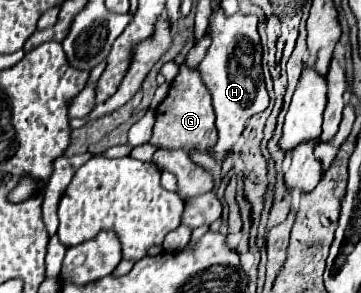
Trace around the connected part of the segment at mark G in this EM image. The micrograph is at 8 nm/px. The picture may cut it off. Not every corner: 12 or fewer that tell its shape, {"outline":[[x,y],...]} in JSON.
{"outline":[[198,70],[156,110],[150,144],[210,154],[218,132]]}

